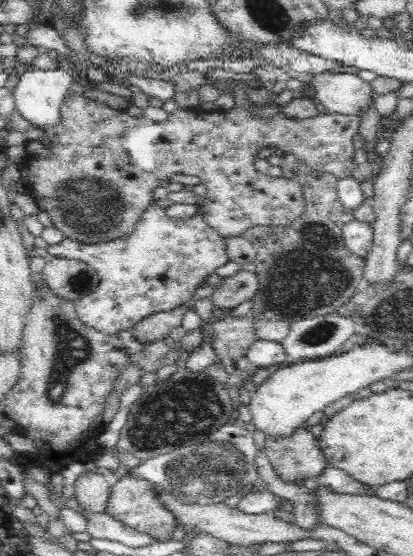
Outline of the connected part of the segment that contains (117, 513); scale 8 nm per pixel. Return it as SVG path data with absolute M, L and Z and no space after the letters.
M129 469L122 478L111 481L110 495L106 504L106 515L144 534L147 533L169 540L179 521L159 494L160 492L157 491L155 484L151 483L143 475L139 475L139 472L135 471L135 469Z

